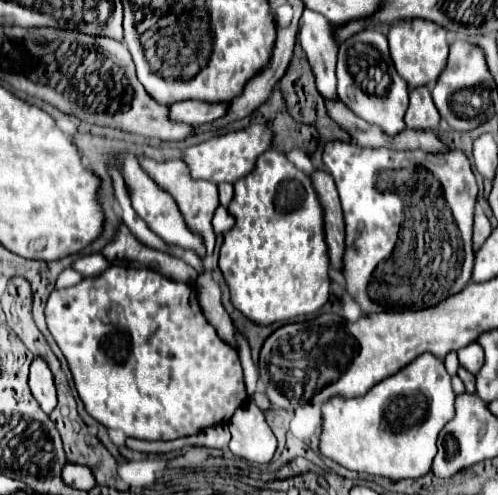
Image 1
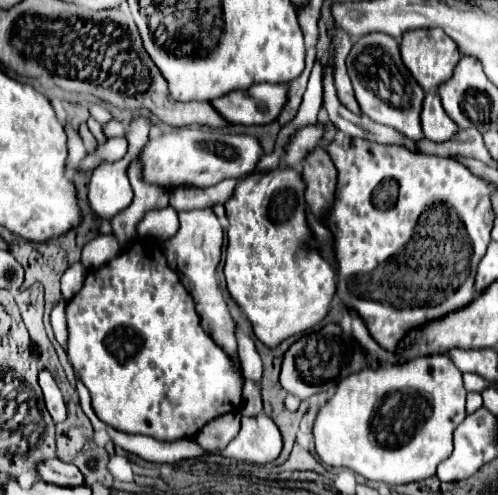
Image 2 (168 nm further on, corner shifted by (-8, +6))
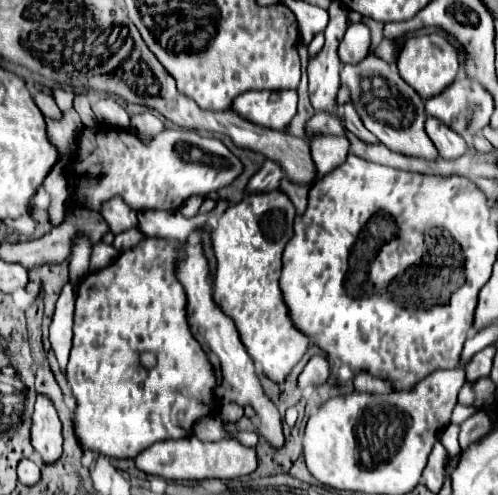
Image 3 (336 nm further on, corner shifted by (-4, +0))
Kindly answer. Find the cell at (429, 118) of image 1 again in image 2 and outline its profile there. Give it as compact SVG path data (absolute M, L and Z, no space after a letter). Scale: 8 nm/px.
M436 90L428 92L424 98L420 122L422 122L424 136L434 140L434 142L446 142L446 140L450 140L452 134L458 132L458 126L444 112L444 108L440 104L440 96Z

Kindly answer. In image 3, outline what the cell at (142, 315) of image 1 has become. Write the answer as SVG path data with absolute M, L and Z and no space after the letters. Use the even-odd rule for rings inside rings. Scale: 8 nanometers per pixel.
M144 238L138 246L134 246L132 250L122 252L110 266L106 266L104 270L96 272L96 274L88 274L80 286L78 286L78 298L76 298L76 312L74 312L74 344L70 350L70 360L68 360L68 368L66 368L66 380L72 388L72 394L76 398L76 412L74 412L74 436L78 440L78 444L82 446L82 450L92 450L100 456L106 458L136 458L142 450L146 450L148 446L160 442L160 440L170 440L170 438L184 438L192 434L192 426L196 420L200 420L202 416L208 416L212 412L212 408L216 410L216 400L212 398L212 390L216 386L214 380L214 370L212 364L208 362L204 350L200 348L200 344L194 340L194 336L188 330L188 322L186 322L186 292L182 282L178 280L178 264L184 260L186 252L182 242L170 242L164 238ZM144 352L152 352L156 356L156 366L152 368L144 368L140 362L140 356Z

